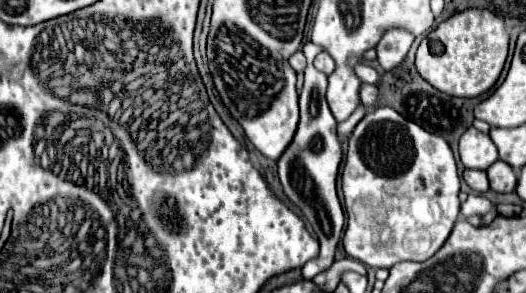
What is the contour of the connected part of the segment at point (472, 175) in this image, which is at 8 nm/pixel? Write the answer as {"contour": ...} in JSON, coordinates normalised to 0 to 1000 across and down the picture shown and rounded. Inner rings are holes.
{"contour":[[[882,577],[878,604],[882,604],[882,618],[890,625],[890,638],[901,645],[901,652],[909,652],[909,659],[924,659],[924,652],[932,645],[920,584],[909,584],[909,577]]]}

